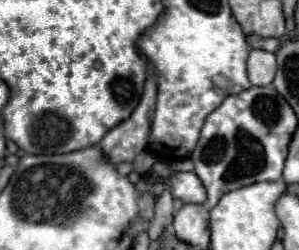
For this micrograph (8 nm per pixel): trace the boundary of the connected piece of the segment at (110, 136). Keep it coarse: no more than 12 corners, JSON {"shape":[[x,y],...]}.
{"shape":[[149,79],[131,117],[109,129],[99,149],[109,163],[133,163],[147,147],[157,81]]}

